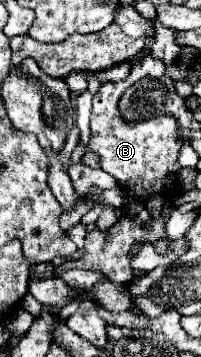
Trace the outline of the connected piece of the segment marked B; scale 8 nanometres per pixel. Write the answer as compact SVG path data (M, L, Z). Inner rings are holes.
M143 54L139 64L131 68L131 74L123 82L105 82L101 84L99 92L93 96L93 110L91 110L91 136L87 150L99 154L101 168L109 172L121 188L127 192L127 204L125 204L125 216L113 224L109 234L103 234L99 230L89 232L85 238L85 250L77 260L67 260L61 270L65 268L85 268L103 272L113 282L127 282L133 280L135 274L129 266L127 252L131 246L145 238L145 244L155 244L159 238L165 238L165 226L159 220L161 206L171 202L175 186L177 186L177 154L181 148L181 138L177 138L177 122L173 116L155 116L151 120L135 120L125 122L117 110L117 100L121 98L121 92L129 84L135 84L137 80L149 76L149 78L161 78L165 72L165 66L161 66L159 60L153 60L149 54Z

